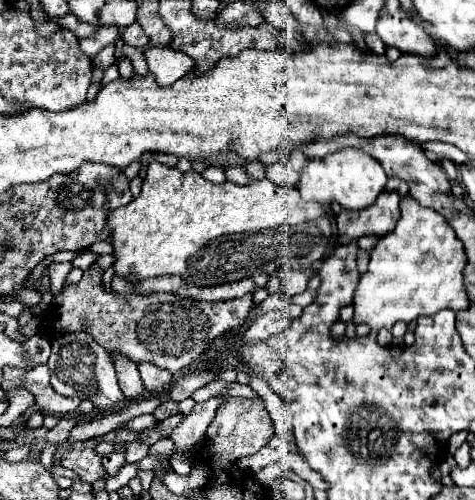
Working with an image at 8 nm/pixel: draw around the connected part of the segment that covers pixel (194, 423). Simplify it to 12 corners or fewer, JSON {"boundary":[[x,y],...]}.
{"boundary":[[223,399],[197,403],[173,431],[173,453],[205,441],[205,431]]}

